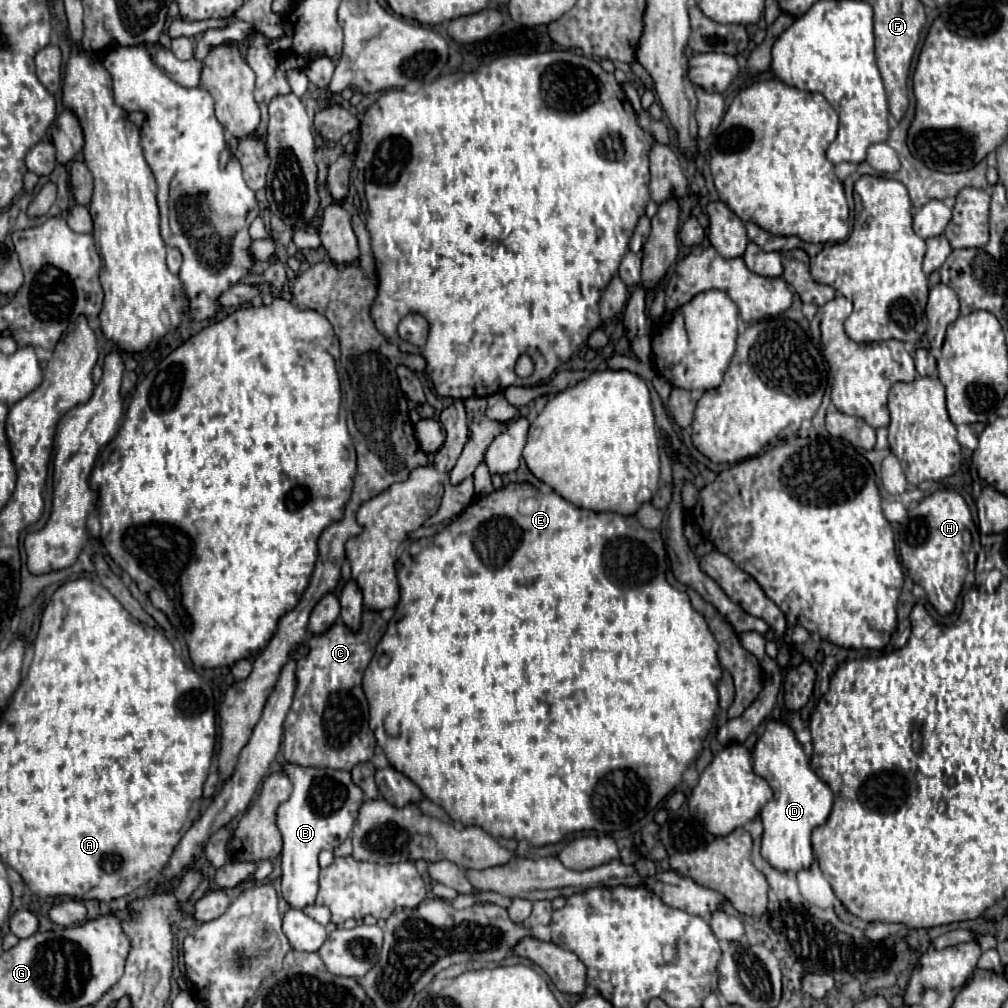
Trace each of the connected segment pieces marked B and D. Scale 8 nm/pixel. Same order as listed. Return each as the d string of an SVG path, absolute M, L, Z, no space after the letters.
M286 764L284 772L290 776L294 790L292 796L278 808L278 828L284 838L284 848L282 848L282 898L290 908L306 908L308 904L314 904L316 892L318 892L318 854L320 850L334 850L340 846L348 832L354 826L354 820L358 818L358 810L364 804L364 792L352 782L352 776L348 770L332 770L332 768L304 768L304 766L294 766Z
M768 720L764 734L758 738L754 752L754 772L768 780L774 796L762 808L762 856L778 870L798 872L812 864L810 832L824 824L832 810L832 790L814 774L810 760L796 740L794 730L782 720Z

